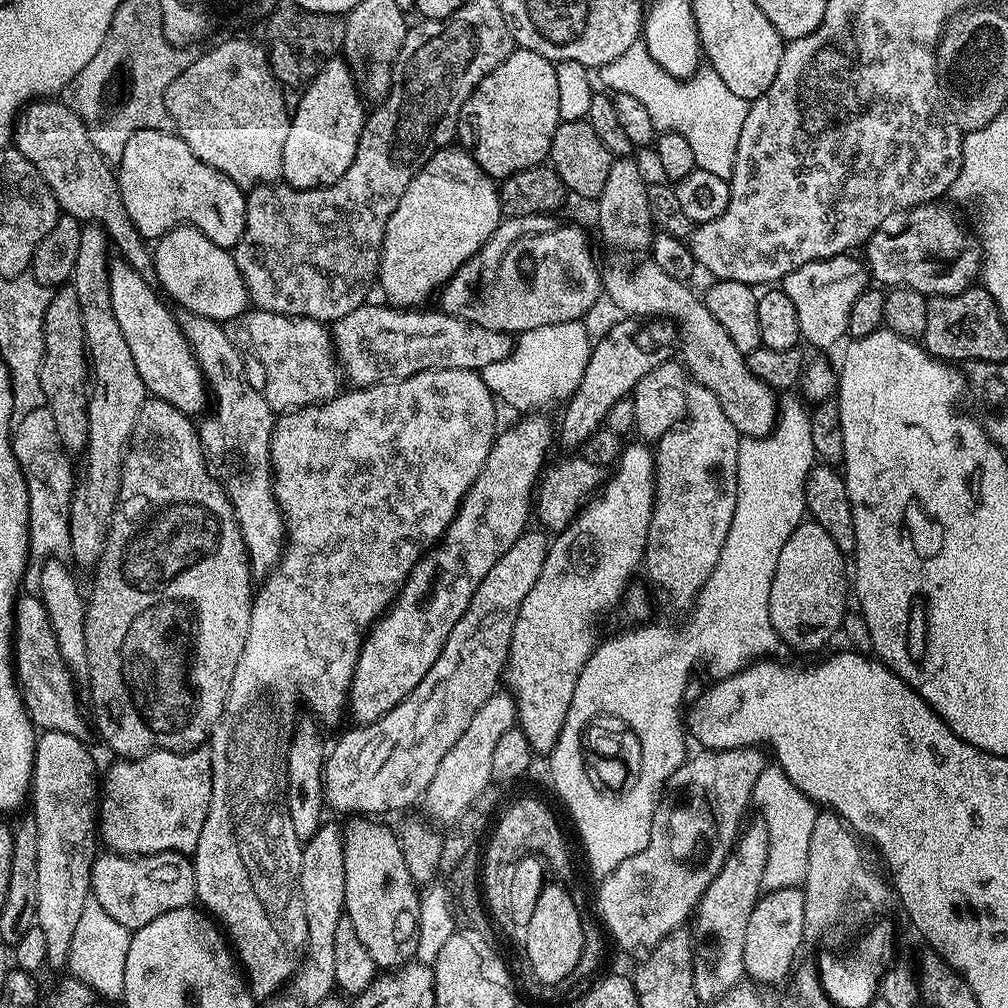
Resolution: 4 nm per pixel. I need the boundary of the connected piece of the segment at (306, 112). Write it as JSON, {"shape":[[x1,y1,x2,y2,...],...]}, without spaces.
{"shape":[[333,58,326,61,320,73,315,76,308,87,300,92,298,106,291,113,286,134,286,146,282,150,283,183,290,188,329,188,346,170,350,170,350,162,354,162,354,154,358,150,358,138,364,129,366,104,362,99,348,65,343,59]]}

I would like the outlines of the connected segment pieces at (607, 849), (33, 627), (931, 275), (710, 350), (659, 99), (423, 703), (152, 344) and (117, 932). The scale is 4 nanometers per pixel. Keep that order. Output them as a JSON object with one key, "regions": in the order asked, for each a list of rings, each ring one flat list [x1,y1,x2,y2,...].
{"regions":[[[651,624,633,627,636,628,633,632,626,632,614,640,606,641,605,644,603,641,592,652,586,666,582,666,582,674,578,674,578,682,574,686,574,698,570,702,570,710,562,726,562,734,556,739,556,744,547,757,548,768,552,771,552,784,556,787,561,802,568,807,573,822,576,823,576,832,580,835,580,844,584,847,588,868,596,878,610,875,614,869,622,866,622,862,626,862,626,858,638,854,648,845,652,816,656,813,658,801,654,793,642,792,643,790,621,792,616,800,607,800,594,777,586,774,582,767,582,754,585,750,580,743,580,735,584,733,586,722,604,715,617,715,618,718,631,722,632,727,639,732,641,743,638,747,641,789,652,788,655,784,663,785,668,777,674,774,674,770,683,766,686,759,680,703,684,700,684,687,688,684,688,675,694,671,694,665,687,660,684,652,680,652,680,640,674,639,674,631,671,627,659,628,658,625]],[[21,595,16,601,16,614,12,626,12,654,16,678,20,686,20,696,24,699,24,708,28,711,28,717,33,722,44,723,44,726,51,726,57,732,65,732,71,736,83,737,84,716,76,709,76,688,74,677,60,657,58,642,54,638,54,630,50,626,50,618,46,614,44,604,40,601,39,595]],[[944,202,917,204,915,208,906,208,903,212,890,214,878,230,863,245,862,256,871,279,877,285,893,288,913,288,929,298,933,296,953,296,973,287,982,272,982,253,977,241,956,221,955,207,947,208]],[[644,258,641,264,632,268,628,276,628,268,624,264,612,264,602,272,602,292,605,297,612,299,614,307,628,318,663,318,671,320,678,326,678,352,682,357,682,363,691,379,695,383,706,386,722,402,722,410,726,410,726,418,734,422,734,426,740,432,741,437,768,436,776,427,776,414,778,411,777,393,766,382,759,380,754,374,750,374,745,353,734,346,726,330,722,330,714,314,704,305,699,295,688,289,689,285,683,280,670,278,651,258]],[[637,42,622,54,622,58,614,58,614,62,599,69,598,80,609,88,605,88,609,93,621,92,638,98,642,106,646,106,646,114,650,114,650,122,654,122,657,130,680,132,682,138,690,142,690,151,694,153,698,168,731,181,734,158,738,154,738,134,742,134,749,101,733,94,710,66,697,68,690,77,677,78,660,69,643,43]],[[525,530,518,542,514,542,514,546,510,546,510,550,506,550,498,562,494,562,490,574,482,578,478,590,474,590,474,598,470,598,470,606,466,606,466,614,462,614,454,630,450,630,446,646,442,646,442,654,413,692,385,716,372,724,352,726,333,748,331,745,324,762,324,802,331,811,333,808,336,812,356,812,352,814,400,812,415,800,417,803,430,782,434,782,438,762,442,762,450,746,462,738,462,730,470,726,470,718,474,718,480,707,501,687,508,666,513,619,526,594,530,594,538,574,542,574,550,543,549,537,543,536,543,531,532,531]],[[123,258,113,259,109,263,108,281,114,318,118,318,118,327,126,337,126,346,130,346,134,366,138,366,138,374,142,374,145,389,155,399,170,402,170,406,174,406,185,416,199,417,209,407,210,393,207,384,204,383,204,375,196,356,186,342,174,312,172,316,157,289,148,288,149,281,146,277,135,272]],[[89,899,87,906,82,910,82,918,78,918,78,930,74,930,74,942,70,942,67,971,72,971,69,973,75,979,86,982,86,986,90,986,97,997,104,999,105,996,108,1000,119,1001,123,997,126,982,126,954,129,939,129,928,114,922,114,918,110,918,110,914,106,914,106,910,102,910,102,906,97,900]]]}

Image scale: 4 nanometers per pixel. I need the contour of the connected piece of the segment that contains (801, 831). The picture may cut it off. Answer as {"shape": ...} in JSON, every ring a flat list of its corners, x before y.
{"shape":[[765,767,754,793,755,807,760,807,762,822,768,828,768,857,766,870,762,874,762,885,767,891,783,888,801,887,806,878,809,863,810,834,813,833,814,822,818,813,817,805,802,794,786,778,779,767]]}

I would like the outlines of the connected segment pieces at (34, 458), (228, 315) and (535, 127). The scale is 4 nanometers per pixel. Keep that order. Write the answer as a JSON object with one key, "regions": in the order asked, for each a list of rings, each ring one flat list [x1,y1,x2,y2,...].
{"regions":[[[47,406,33,410,32,413,19,417,15,421,14,431,11,433,12,437,12,453,18,462,20,472,24,476,26,482,26,490,28,491,28,562,29,565,39,566,45,564,46,561,53,558,64,558,71,553,72,547,70,546,70,506,72,505,72,494,74,491,74,479,72,480,72,466,68,462,70,460,69,453,65,452,62,442,58,438,58,426,54,426,54,418,50,414]],[[182,224,161,236,152,248,152,267,155,283,162,292,164,287,163,295,173,296,185,312,217,322,235,322,249,311,248,291,242,282,235,255,229,249,214,246,202,230]],[[517,47,466,98,456,123,455,139,459,147,474,158,474,162,483,164,484,173,493,178,513,176,518,170,535,168,548,160,548,151,554,138,554,130,561,124,558,114,558,74,556,64,534,54,534,50]]]}

